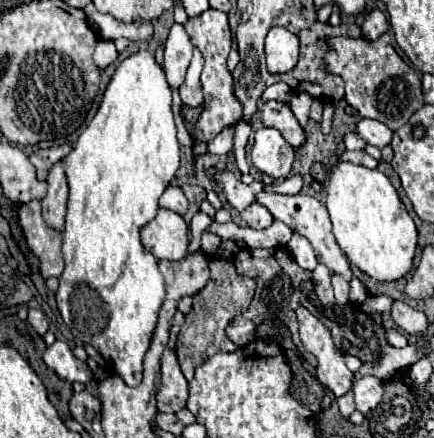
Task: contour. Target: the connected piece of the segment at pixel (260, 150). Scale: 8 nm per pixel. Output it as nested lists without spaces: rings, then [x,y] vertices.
[[[259,128],[255,132],[251,160],[259,172],[271,176],[273,180],[283,180],[291,172],[295,150],[291,148],[291,144],[285,142],[279,130]]]

